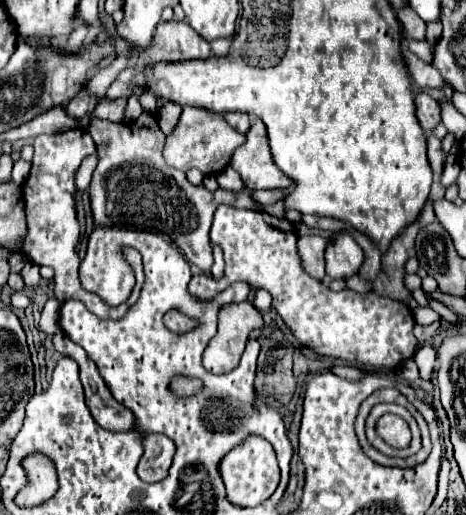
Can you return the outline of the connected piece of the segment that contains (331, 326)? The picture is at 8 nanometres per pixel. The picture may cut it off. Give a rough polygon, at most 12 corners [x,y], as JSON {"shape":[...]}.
{"shape":[[218,207],[220,281],[272,295],[292,335],[322,357],[396,369],[414,355],[410,307],[330,291],[306,275],[296,229],[266,211]]}

